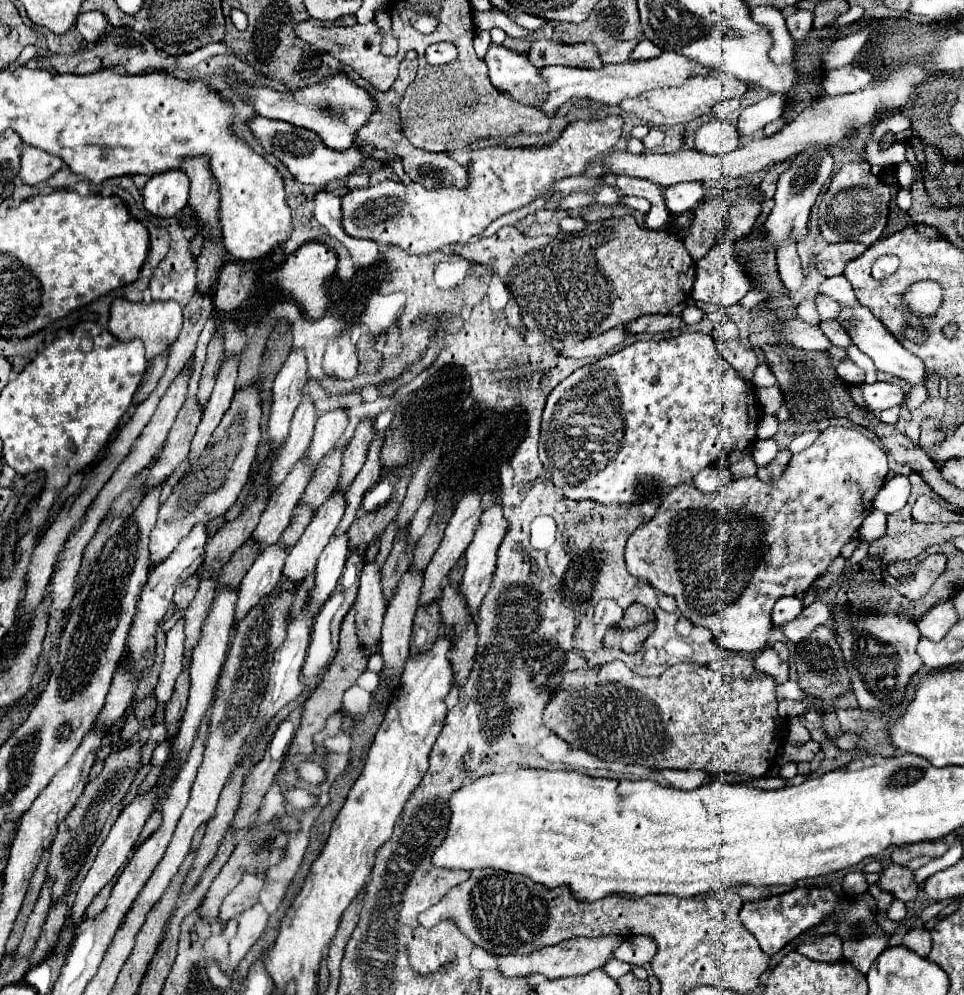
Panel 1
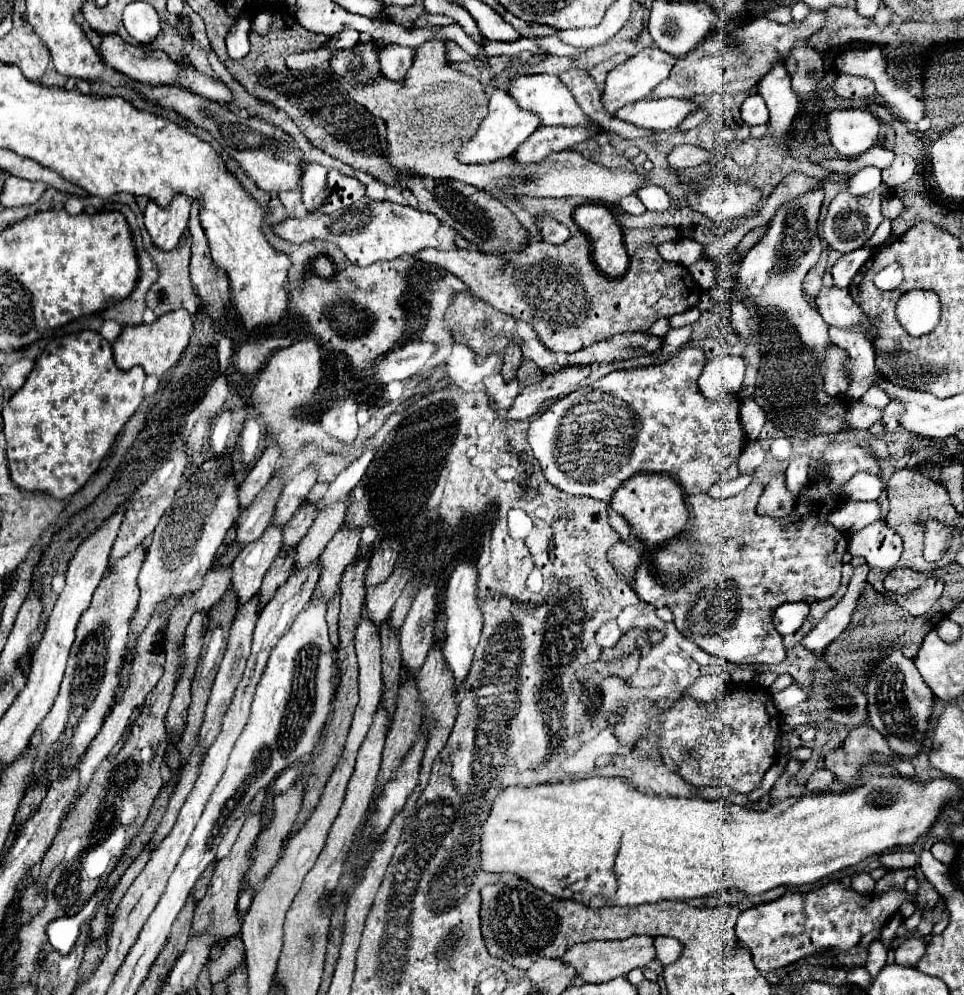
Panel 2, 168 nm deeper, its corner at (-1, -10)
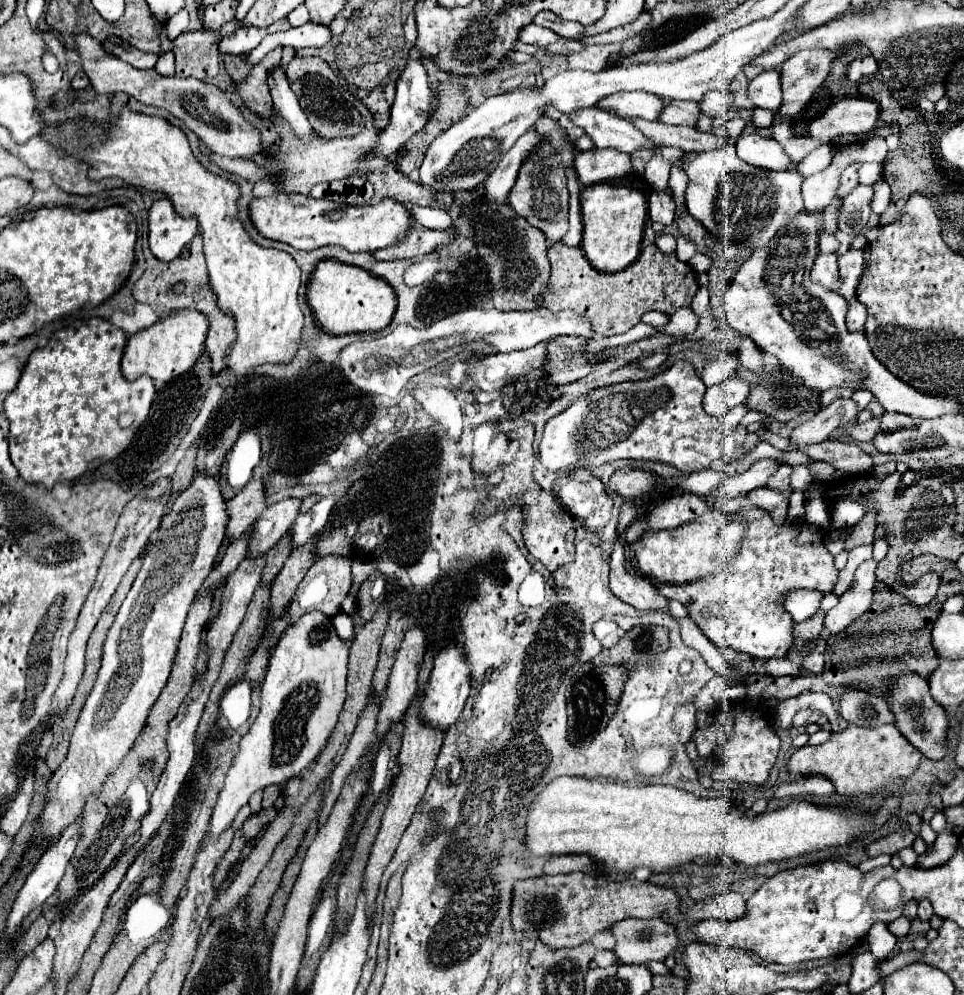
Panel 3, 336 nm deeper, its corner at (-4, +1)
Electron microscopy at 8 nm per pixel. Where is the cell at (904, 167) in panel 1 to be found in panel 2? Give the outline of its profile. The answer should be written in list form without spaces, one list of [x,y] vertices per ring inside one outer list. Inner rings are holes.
[[[895,156],[889,168],[883,170],[883,182],[887,186],[897,186],[907,182],[915,174],[915,160],[911,156]]]

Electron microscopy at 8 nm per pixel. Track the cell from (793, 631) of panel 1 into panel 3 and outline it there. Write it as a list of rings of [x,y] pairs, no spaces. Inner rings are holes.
[[[874,559],[864,561],[856,569],[856,575],[854,575],[856,579],[854,579],[852,587],[844,595],[840,595],[838,605],[826,613],[826,619],[824,619],[824,631],[826,633],[844,631],[856,617],[860,617],[864,611],[870,609],[872,589],[876,583],[874,569],[876,569]]]

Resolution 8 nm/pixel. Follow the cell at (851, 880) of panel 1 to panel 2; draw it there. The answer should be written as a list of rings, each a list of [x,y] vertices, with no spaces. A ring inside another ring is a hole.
[[[857,874],[851,878],[851,886],[859,894],[871,894],[875,890],[875,880],[871,878],[871,874]]]

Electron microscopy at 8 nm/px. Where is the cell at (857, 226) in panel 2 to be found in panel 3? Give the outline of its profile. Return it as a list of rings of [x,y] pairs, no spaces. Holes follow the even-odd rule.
[[[856,185],[852,189],[852,193],[848,193],[842,199],[842,207],[838,213],[838,229],[842,233],[858,235],[866,227],[866,223],[872,215],[872,209],[870,209],[872,195],[874,195],[872,187]]]

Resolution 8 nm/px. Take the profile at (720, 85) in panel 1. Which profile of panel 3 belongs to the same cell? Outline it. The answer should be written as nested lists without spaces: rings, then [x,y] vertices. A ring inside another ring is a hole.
[[[620,91],[604,97],[598,107],[606,111],[614,111],[620,117],[642,117],[648,121],[656,121],[664,109],[666,101],[658,95],[646,91]]]

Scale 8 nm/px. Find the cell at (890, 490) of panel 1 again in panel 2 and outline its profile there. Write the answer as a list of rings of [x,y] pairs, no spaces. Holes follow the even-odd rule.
[[[845,502],[831,510],[829,522],[849,534],[881,520],[881,506],[877,502]]]

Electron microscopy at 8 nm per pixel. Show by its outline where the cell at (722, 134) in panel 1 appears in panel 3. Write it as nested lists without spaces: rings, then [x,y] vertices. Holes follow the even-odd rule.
[[[740,135],[736,141],[738,157],[754,167],[770,169],[770,171],[786,171],[790,165],[788,155],[772,137],[762,135]]]

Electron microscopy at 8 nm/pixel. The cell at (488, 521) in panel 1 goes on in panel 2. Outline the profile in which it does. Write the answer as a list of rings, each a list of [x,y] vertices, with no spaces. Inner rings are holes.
[[[461,562],[453,570],[447,586],[447,596],[445,596],[445,642],[443,642],[443,656],[447,662],[447,668],[453,672],[453,686],[459,688],[473,664],[473,652],[481,636],[481,626],[483,618],[479,612],[479,600],[477,600],[477,566],[473,562]]]

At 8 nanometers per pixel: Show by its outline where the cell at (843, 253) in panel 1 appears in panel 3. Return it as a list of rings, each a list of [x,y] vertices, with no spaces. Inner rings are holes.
[[[848,249],[844,255],[838,257],[838,267],[840,267],[840,293],[846,299],[852,299],[856,295],[856,285],[862,275],[864,267],[864,251],[862,249]]]

